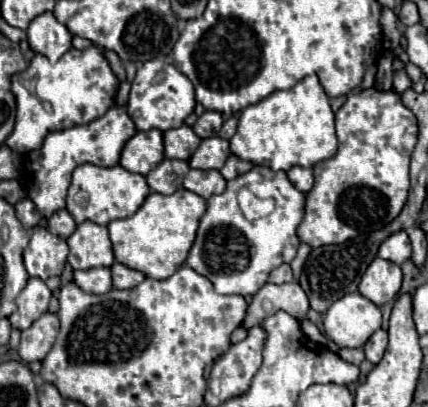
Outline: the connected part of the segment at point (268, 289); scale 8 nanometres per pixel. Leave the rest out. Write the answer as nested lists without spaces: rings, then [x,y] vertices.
[[[288,282],[288,284],[266,284],[262,286],[256,294],[252,304],[248,304],[246,318],[242,320],[242,326],[250,330],[256,326],[264,316],[276,312],[276,310],[286,310],[294,318],[302,320],[306,318],[306,312],[310,310],[308,298],[304,290],[300,288],[298,282]]]

